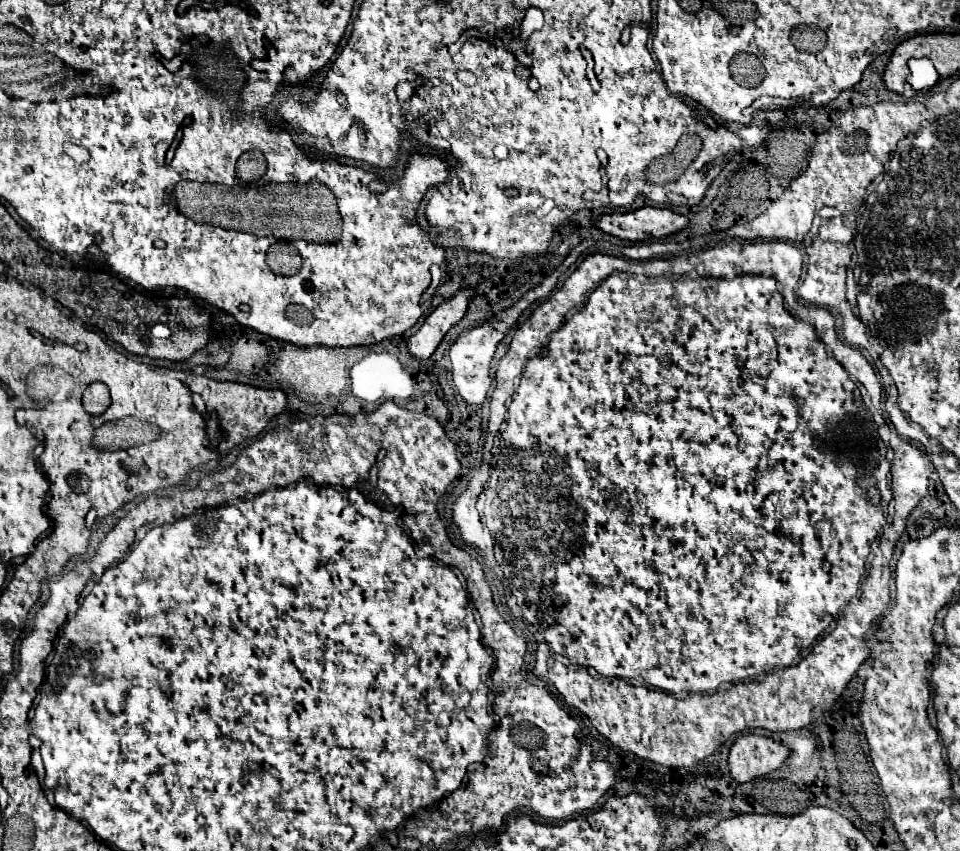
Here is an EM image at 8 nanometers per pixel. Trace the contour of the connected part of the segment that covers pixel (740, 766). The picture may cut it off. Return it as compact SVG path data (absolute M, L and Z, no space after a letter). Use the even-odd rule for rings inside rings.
M743 735L739 737L729 751L729 773L731 779L740 784L765 777L771 771L779 769L787 759L789 749L769 737Z

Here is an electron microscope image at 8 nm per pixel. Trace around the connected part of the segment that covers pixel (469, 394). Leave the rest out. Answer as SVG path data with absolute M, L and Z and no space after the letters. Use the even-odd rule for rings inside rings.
M481 325L469 331L463 331L459 335L459 339L451 345L449 351L449 359L453 365L453 383L457 387L457 391L461 393L461 397L471 403L471 405L481 405L487 397L487 391L491 387L491 377L489 377L489 369L491 369L491 359L495 355L497 343L503 339L503 333L495 331L491 325Z

